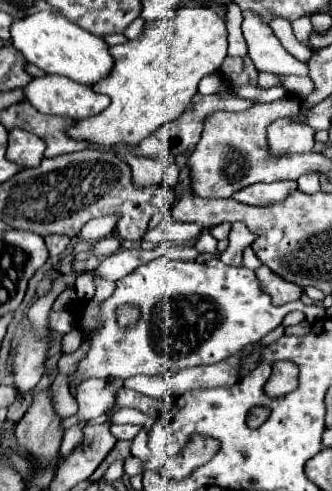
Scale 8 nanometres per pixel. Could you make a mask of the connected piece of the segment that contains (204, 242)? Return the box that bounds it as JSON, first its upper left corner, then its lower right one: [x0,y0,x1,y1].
[195,231,219,255]

